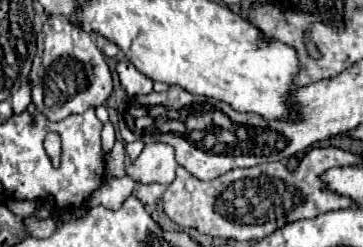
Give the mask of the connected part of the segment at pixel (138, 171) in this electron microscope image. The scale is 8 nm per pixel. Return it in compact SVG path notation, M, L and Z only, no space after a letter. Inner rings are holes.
M146 144L142 154L128 166L128 176L142 184L170 184L176 178L178 162L170 144Z

